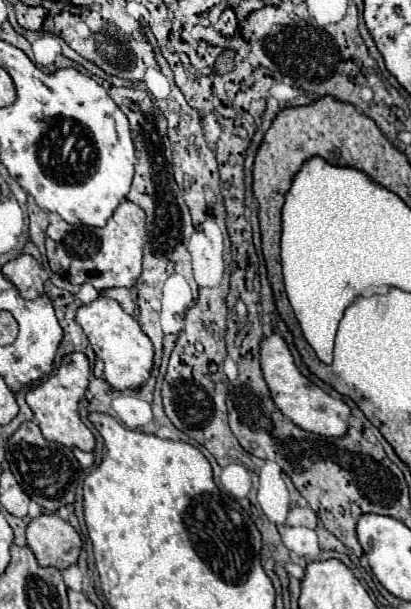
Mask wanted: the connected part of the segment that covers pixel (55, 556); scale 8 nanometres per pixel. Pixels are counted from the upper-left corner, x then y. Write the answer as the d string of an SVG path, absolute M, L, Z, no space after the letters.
M41 514L39 518L35 518L29 524L27 544L33 550L33 554L37 556L41 566L53 566L57 570L63 570L63 568L69 568L69 566L77 564L77 558L79 558L81 546L83 546L79 534L75 532L75 528L69 522L57 518L55 514Z

